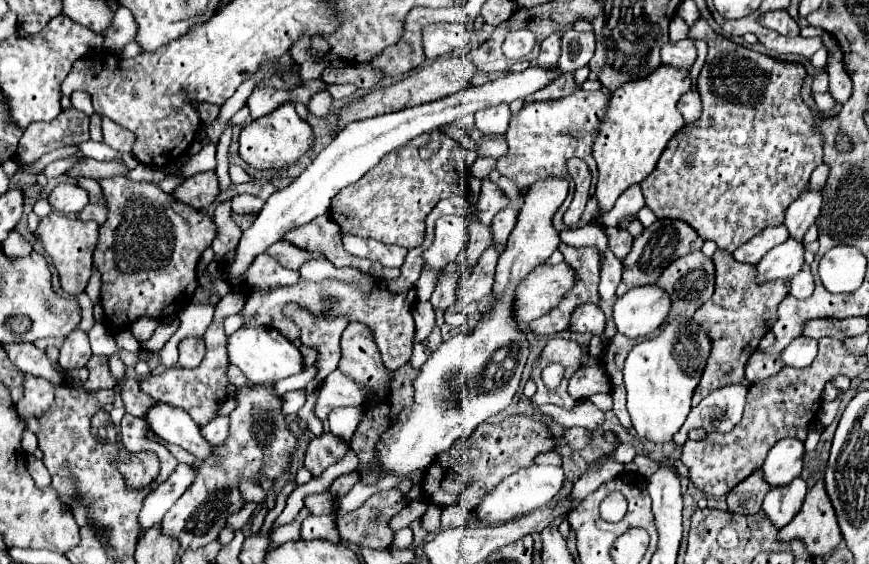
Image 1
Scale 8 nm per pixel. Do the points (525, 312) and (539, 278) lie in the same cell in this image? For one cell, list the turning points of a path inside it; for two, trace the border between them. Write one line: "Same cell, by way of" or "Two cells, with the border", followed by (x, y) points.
Same cell, by way of (531, 295)

